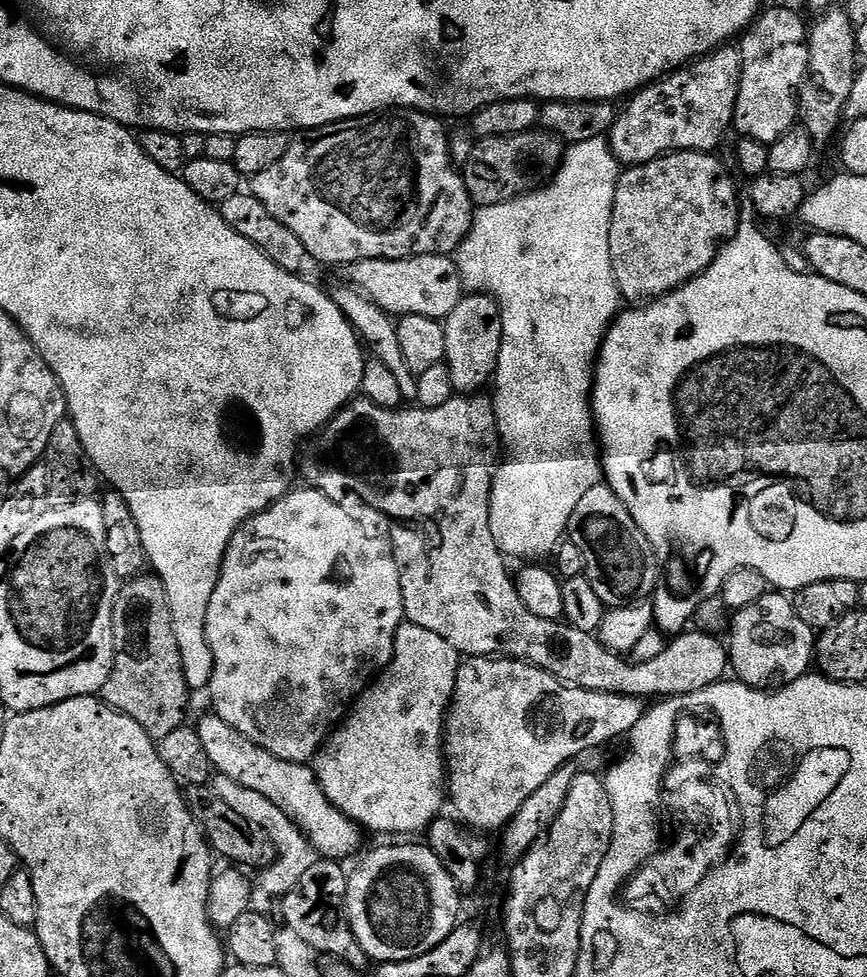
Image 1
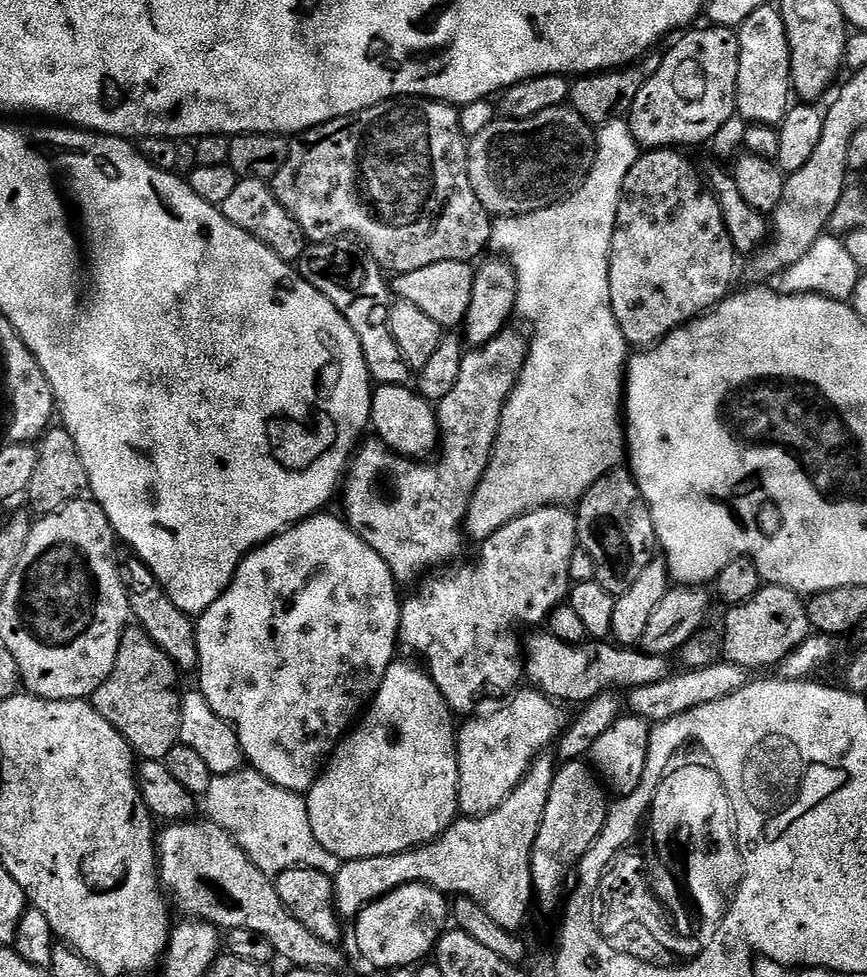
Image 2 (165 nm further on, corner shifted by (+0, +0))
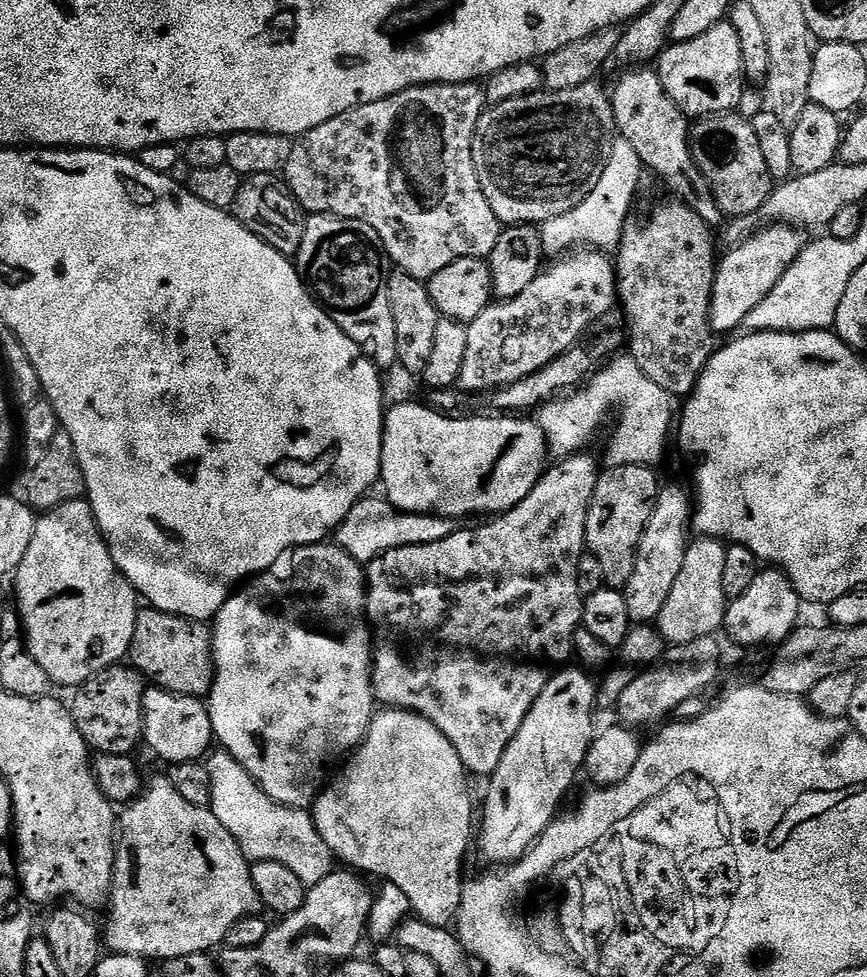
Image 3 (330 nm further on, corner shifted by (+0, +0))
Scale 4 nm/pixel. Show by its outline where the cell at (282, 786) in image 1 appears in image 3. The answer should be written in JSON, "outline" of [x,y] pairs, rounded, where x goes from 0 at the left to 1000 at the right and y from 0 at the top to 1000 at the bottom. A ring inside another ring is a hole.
{"outline":[[[179,702],[172,703],[166,710],[165,760],[172,762],[176,772],[186,774],[194,784],[220,778],[234,779],[247,762],[239,720],[225,712],[206,712]]]}

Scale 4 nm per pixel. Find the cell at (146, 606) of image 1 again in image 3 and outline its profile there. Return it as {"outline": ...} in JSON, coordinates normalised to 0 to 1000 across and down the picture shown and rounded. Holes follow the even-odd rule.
{"outline":[[[135,682],[115,688],[106,696],[87,705],[81,720],[85,743],[111,772],[152,774],[166,755],[166,710],[168,697],[156,684]]]}

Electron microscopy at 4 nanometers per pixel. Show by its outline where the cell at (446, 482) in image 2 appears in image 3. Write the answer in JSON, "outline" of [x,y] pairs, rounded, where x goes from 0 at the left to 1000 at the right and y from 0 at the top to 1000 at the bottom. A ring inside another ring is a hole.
{"outline":[[[670,252],[631,271],[611,294],[602,297],[597,305],[578,307],[564,311],[562,317],[551,321],[540,334],[537,342],[537,366],[533,371],[529,400],[559,401],[566,403],[574,397],[597,391],[617,381],[624,381],[637,368],[642,368],[652,360],[660,359],[670,351],[674,339],[686,328],[692,328],[713,311],[710,302],[710,272],[700,257]]]}

